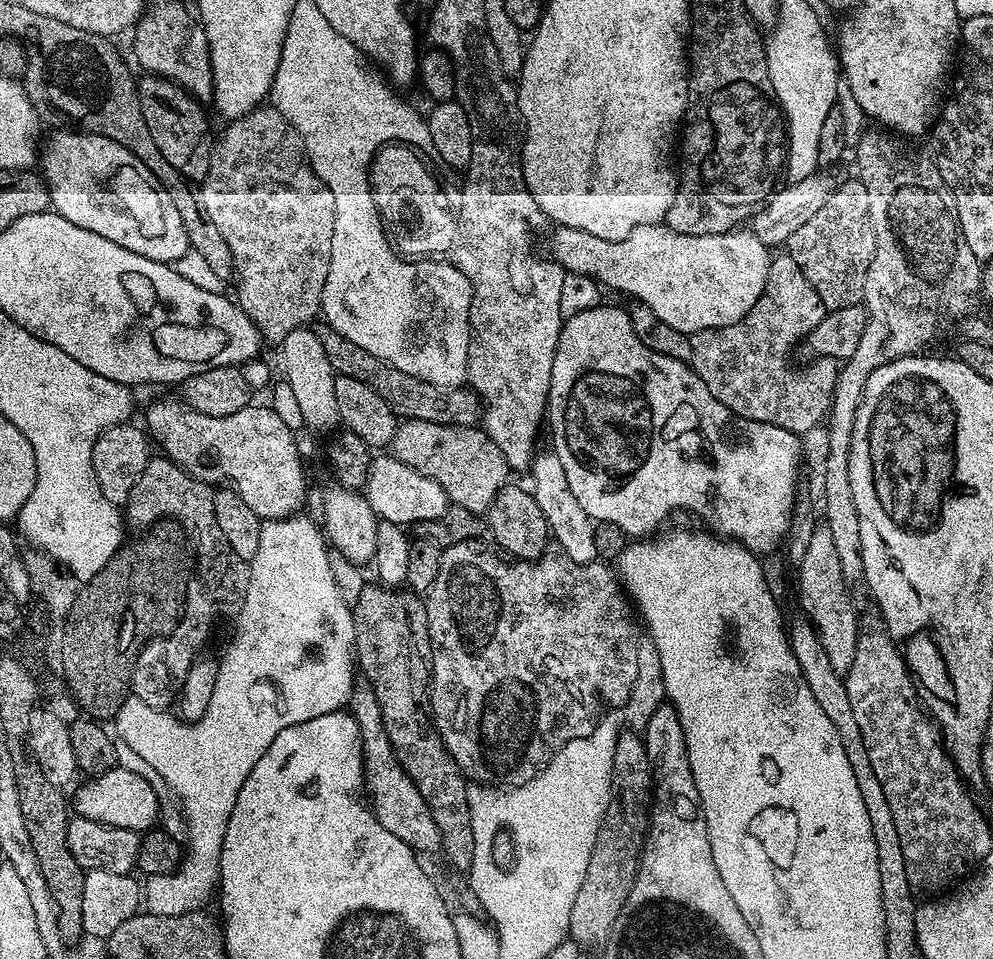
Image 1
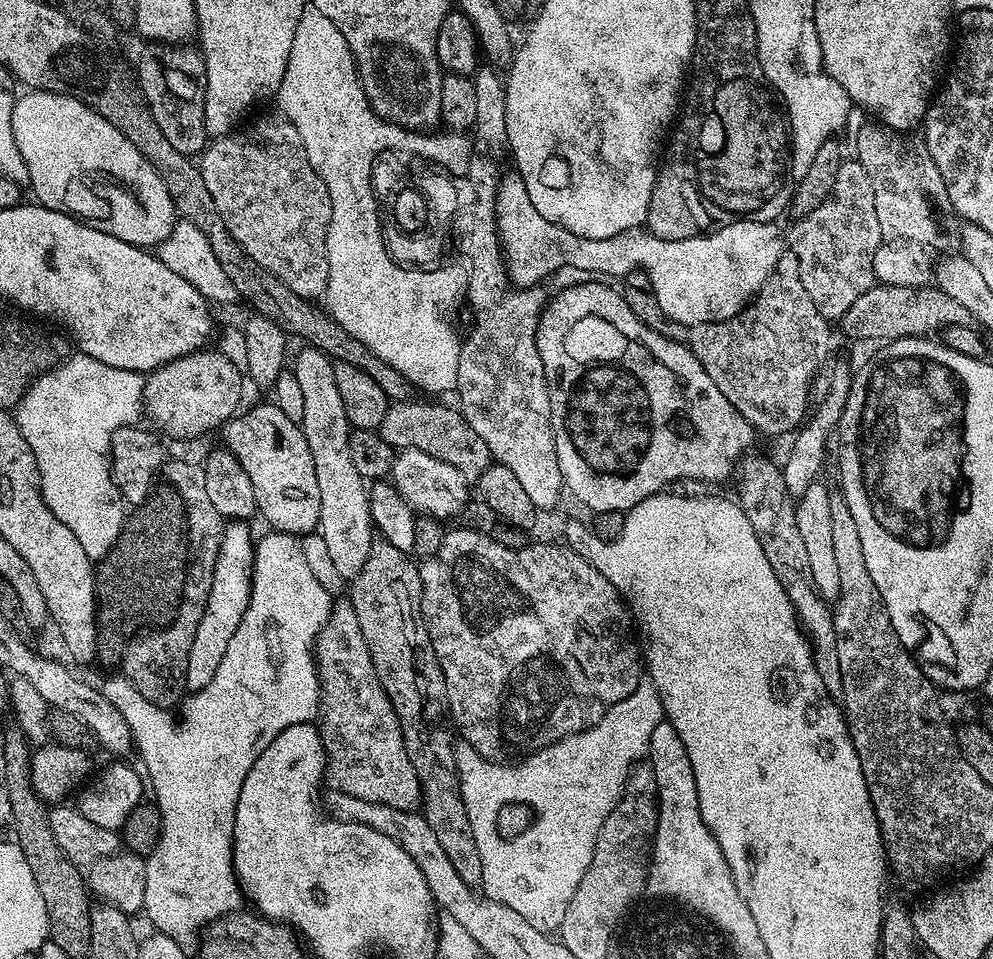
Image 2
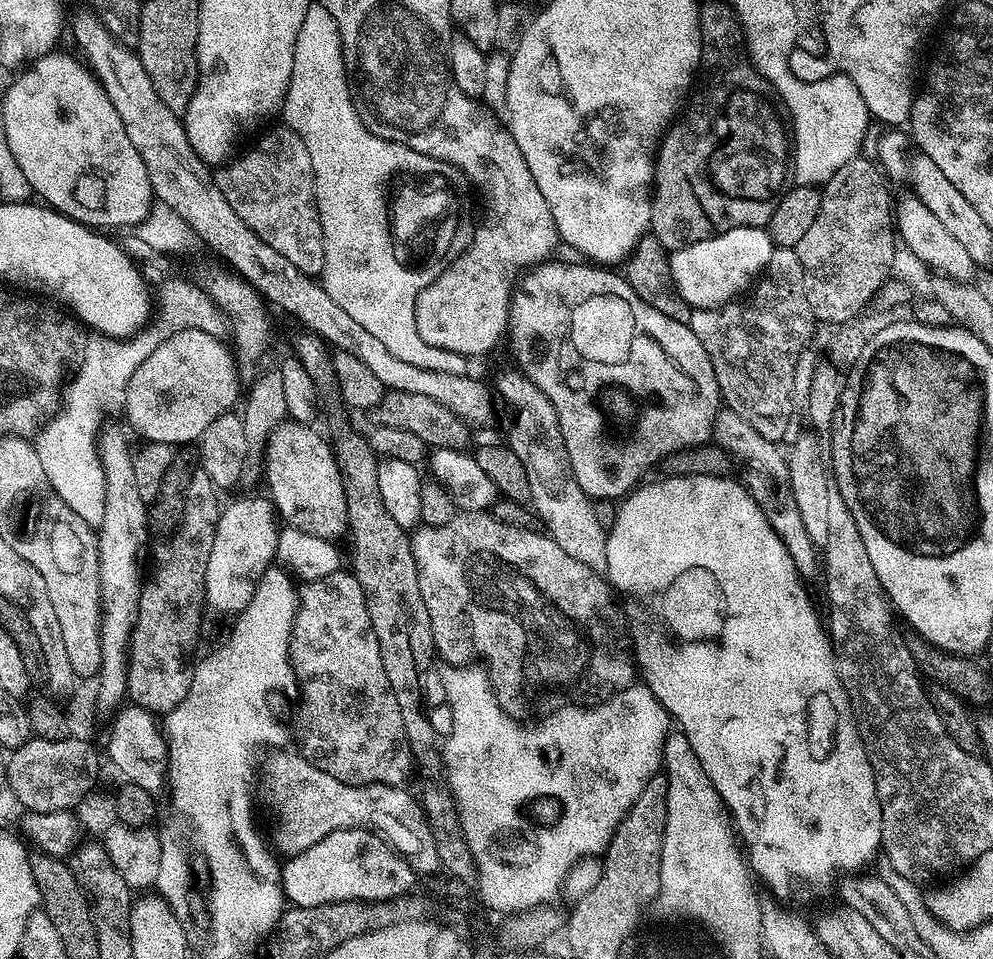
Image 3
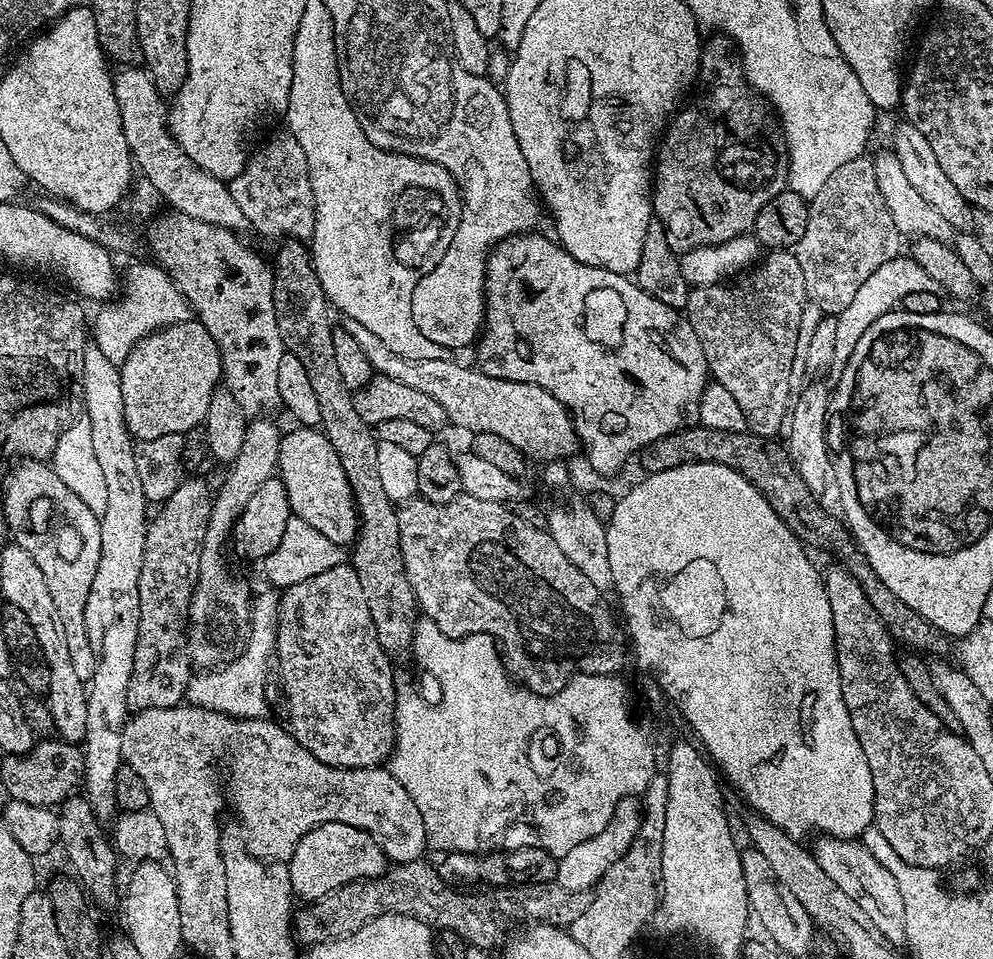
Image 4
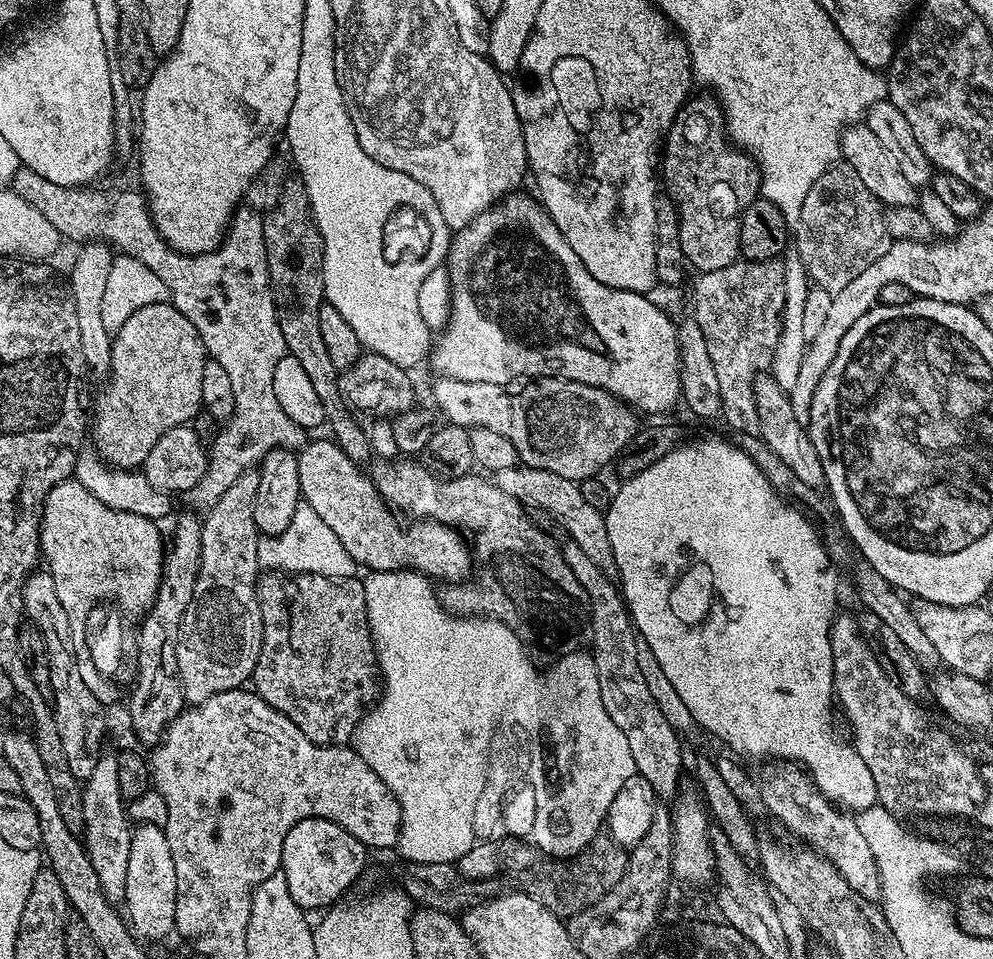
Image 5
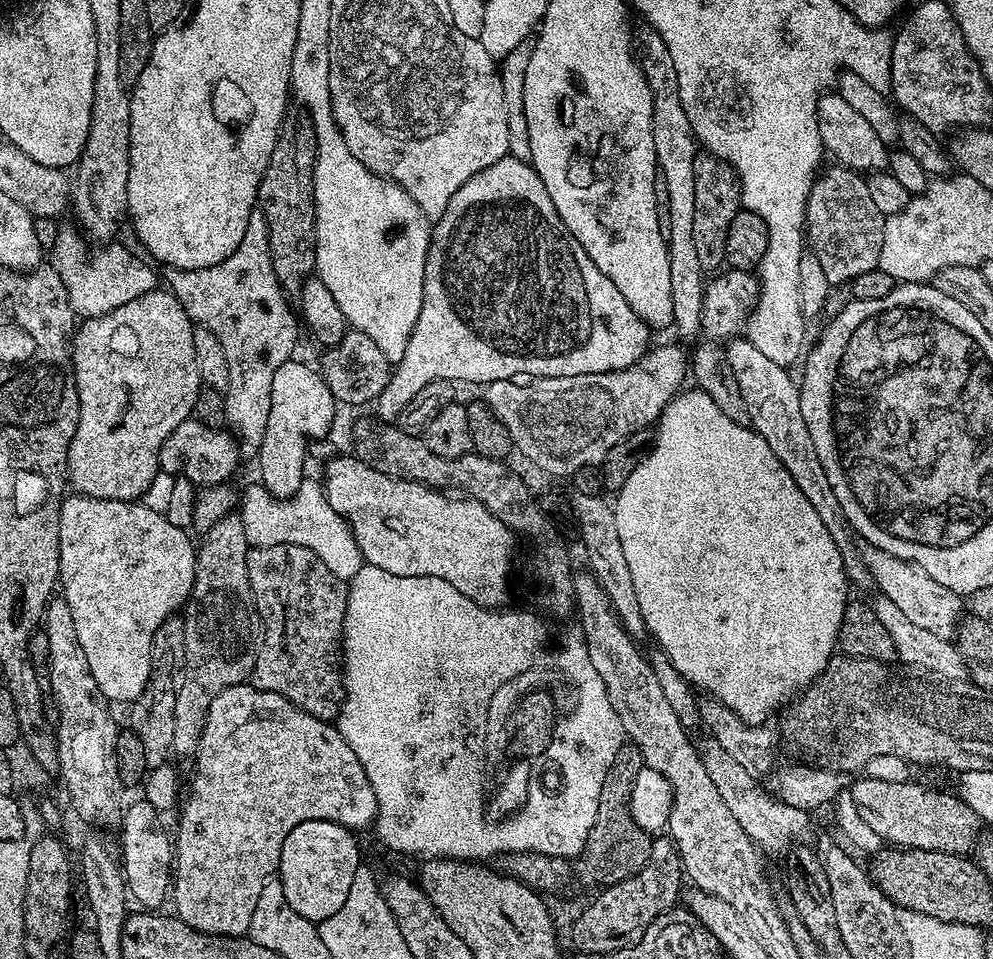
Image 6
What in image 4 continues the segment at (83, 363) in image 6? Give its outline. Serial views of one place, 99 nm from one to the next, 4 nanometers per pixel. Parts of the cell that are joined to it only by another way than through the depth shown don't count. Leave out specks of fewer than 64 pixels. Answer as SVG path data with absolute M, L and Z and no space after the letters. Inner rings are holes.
M193 318L181 324L158 328L149 336L142 337L130 350L130 354L119 365L120 385L124 399L124 421L128 432L136 440L162 438L162 434L189 432L194 426L203 424L210 398L222 384L222 362L220 351L210 338L210 330Z

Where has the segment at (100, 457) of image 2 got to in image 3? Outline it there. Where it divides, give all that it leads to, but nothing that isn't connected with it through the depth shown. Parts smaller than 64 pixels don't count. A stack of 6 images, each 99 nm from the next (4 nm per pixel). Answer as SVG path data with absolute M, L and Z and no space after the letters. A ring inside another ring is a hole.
M151 330L126 340L93 335L79 357L76 377L74 372L63 389L62 403L51 417L53 420L49 419L35 433L36 453L42 461L42 470L46 470L50 486L58 498L62 498L62 502L66 502L66 506L78 514L80 520L90 525L99 526L106 514L106 478L98 451L98 437L102 432L100 423L107 412L115 408L117 411L123 405L124 392L128 389L134 370L138 370L138 366L150 358L161 339L161 333Z

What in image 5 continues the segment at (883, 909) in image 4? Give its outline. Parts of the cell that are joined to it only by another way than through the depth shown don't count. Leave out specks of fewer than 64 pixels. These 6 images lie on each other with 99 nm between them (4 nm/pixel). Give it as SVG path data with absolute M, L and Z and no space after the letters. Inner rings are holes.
M768 762L764 766L760 776L758 772L755 777L756 788L760 792L760 804L768 807L784 823L797 841L807 844L825 860L829 860L859 896L873 902L879 901L882 889L878 862L864 836L858 831L855 815L841 810L831 800L827 800L816 789L811 776L801 765L795 762Z

